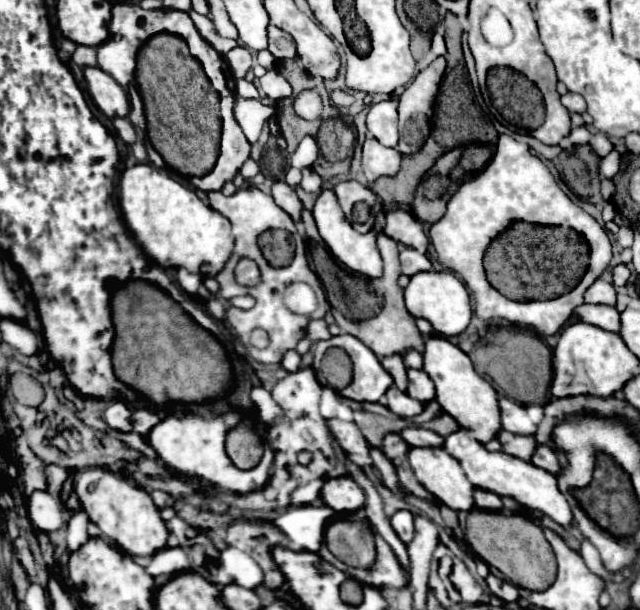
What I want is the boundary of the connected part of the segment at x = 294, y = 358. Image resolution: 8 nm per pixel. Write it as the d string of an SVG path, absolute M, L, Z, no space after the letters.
M288 350L284 360L282 360L282 366L288 370L288 372L294 372L300 368L300 354L296 350Z

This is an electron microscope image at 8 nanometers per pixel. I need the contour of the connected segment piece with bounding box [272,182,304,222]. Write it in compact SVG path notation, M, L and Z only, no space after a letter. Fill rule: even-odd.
M274 182L272 186L272 196L276 200L276 204L288 212L292 216L294 222L300 222L302 220L302 210L304 210L304 204L300 202L298 194L294 192L292 186L288 186L286 182Z

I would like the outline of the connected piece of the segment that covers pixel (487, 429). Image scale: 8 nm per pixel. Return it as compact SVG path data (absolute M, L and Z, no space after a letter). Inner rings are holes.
M430 338L424 350L424 372L432 378L436 386L436 400L446 414L450 414L462 428L470 430L478 442L486 444L498 436L500 410L498 410L498 392L476 374L470 358L446 338Z

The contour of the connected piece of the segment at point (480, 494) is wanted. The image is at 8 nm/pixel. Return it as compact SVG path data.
M476 488L474 490L474 500L476 500L476 508L480 508L480 510L492 510L492 512L502 510L502 500L494 492L486 492L486 490Z

